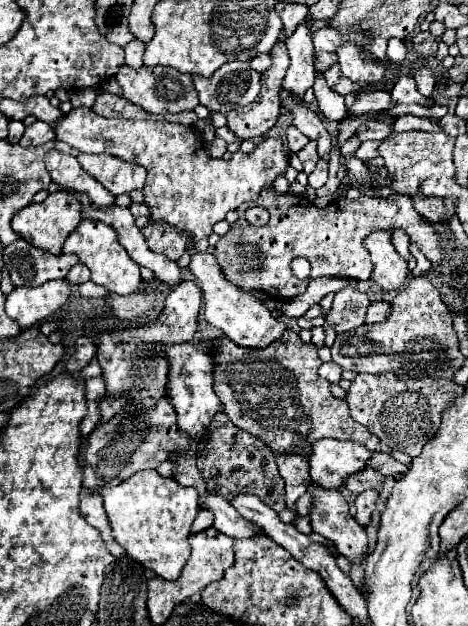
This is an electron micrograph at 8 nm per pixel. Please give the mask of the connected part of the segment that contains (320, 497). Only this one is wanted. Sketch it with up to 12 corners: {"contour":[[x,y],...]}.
{"contour":[[316,483],[312,529],[350,563],[368,551],[366,529],[340,491]]}

